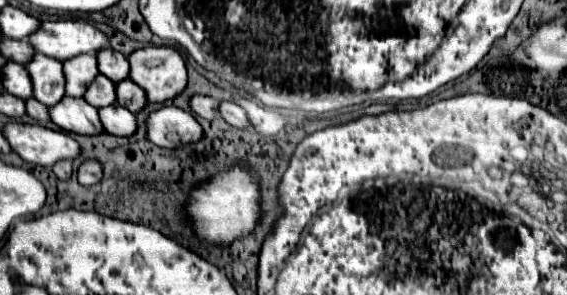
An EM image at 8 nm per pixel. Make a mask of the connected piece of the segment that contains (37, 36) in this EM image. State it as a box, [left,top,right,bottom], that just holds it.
[29,21,109,61]

